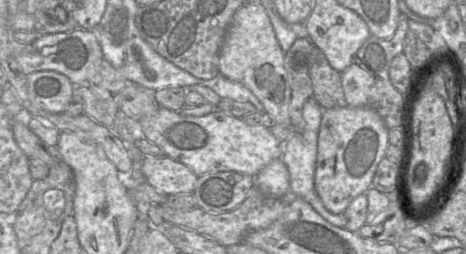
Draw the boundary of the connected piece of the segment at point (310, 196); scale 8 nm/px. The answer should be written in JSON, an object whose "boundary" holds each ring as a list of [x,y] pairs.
{"boundary":[[[313,98],[305,102],[302,112],[305,121],[305,129],[303,132],[293,131],[286,142],[281,142],[283,145],[282,160],[286,164],[290,174],[291,196],[304,199],[329,223],[336,227],[344,228],[346,226],[345,216],[343,214],[333,214],[328,211],[323,205],[322,200],[315,189],[315,168],[317,159],[318,133],[323,110],[324,109],[322,109],[321,106]]]}

